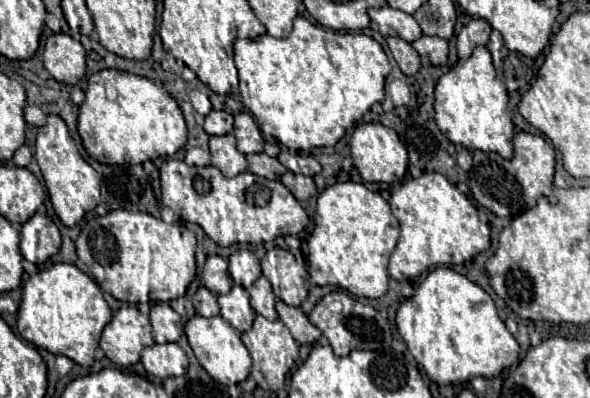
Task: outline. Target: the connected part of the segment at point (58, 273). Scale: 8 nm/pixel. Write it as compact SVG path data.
M58 262L58 264L52 264L52 268L40 270L24 284L22 302L18 310L18 332L22 338L32 342L34 346L44 348L52 354L64 354L76 364L90 368L94 364L94 350L98 348L100 334L104 326L110 322L110 318L112 318L112 310L106 304L100 286L88 274L84 274L78 266Z

